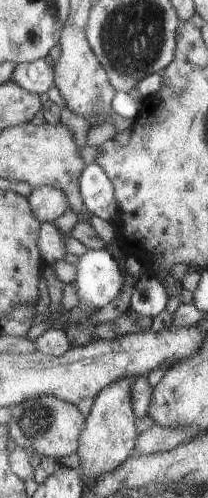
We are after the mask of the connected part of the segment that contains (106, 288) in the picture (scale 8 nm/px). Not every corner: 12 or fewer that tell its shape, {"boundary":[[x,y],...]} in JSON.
{"boundary":[[88,248],[75,263],[79,305],[99,310],[123,283],[105,248]]}

